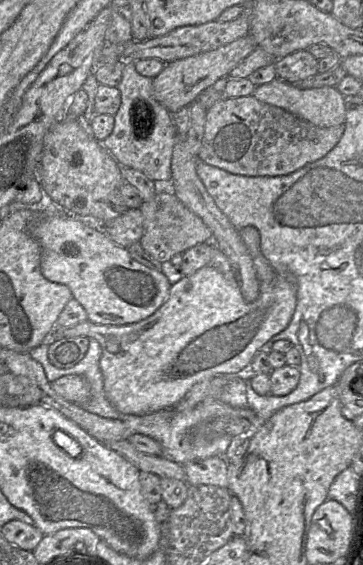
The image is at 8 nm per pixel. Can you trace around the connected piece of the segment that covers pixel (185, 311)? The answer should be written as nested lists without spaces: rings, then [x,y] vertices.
[[[206,265],[171,284],[165,302],[146,319],[126,325],[102,325],[87,320],[57,332],[53,328],[43,343],[49,345],[60,339],[78,336],[95,339],[102,348],[99,366],[107,400],[123,414],[146,415],[176,408],[191,387],[204,379],[222,374],[248,374],[251,360],[258,350],[288,326],[296,300],[293,281],[277,275],[270,286],[260,284],[258,298],[247,302],[235,277],[228,279],[214,267]]]

